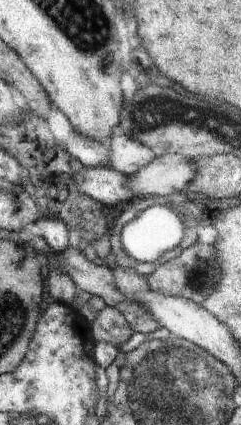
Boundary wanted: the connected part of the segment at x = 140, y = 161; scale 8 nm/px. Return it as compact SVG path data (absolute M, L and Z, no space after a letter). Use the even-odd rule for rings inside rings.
M114 135L106 143L109 145L109 168L125 177L136 175L155 159L155 153L149 147L127 135Z

